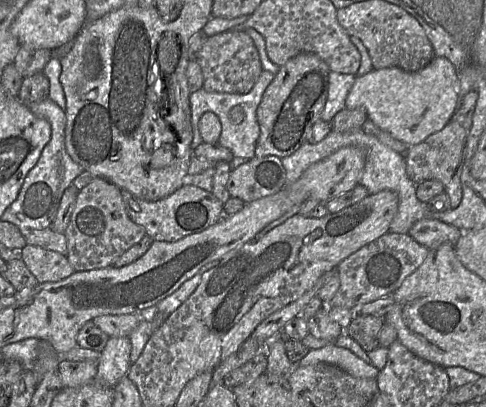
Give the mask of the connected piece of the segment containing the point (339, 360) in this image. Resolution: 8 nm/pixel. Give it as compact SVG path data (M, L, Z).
M334 343L310 350L297 365L305 367L318 363L337 366L356 378L377 379L380 372L375 366L366 363L350 350L336 346Z

